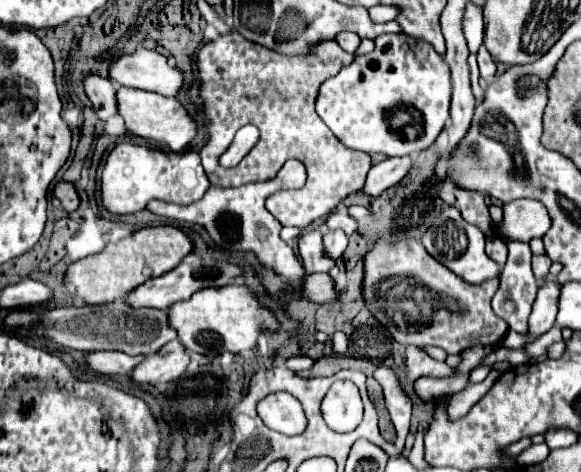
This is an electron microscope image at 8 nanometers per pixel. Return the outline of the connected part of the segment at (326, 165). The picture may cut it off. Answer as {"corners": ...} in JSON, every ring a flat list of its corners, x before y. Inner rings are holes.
{"corners":[[231,29,227,35,202,47,197,59,203,81,201,97,209,115,209,143,203,145,199,155,211,185,237,187,251,181,267,181,279,173,285,161,299,159,307,169,307,185,299,191,281,191,267,199,267,209,283,225,291,227,309,227,315,219,329,215,347,195,363,189,371,169,371,157,345,147,315,113,321,83,347,67,353,55,343,51,335,41,325,41,307,57,289,57,247,41],[247,123,253,123,261,131,257,147,253,147,237,167,221,167,219,157,231,145,237,129]]}

